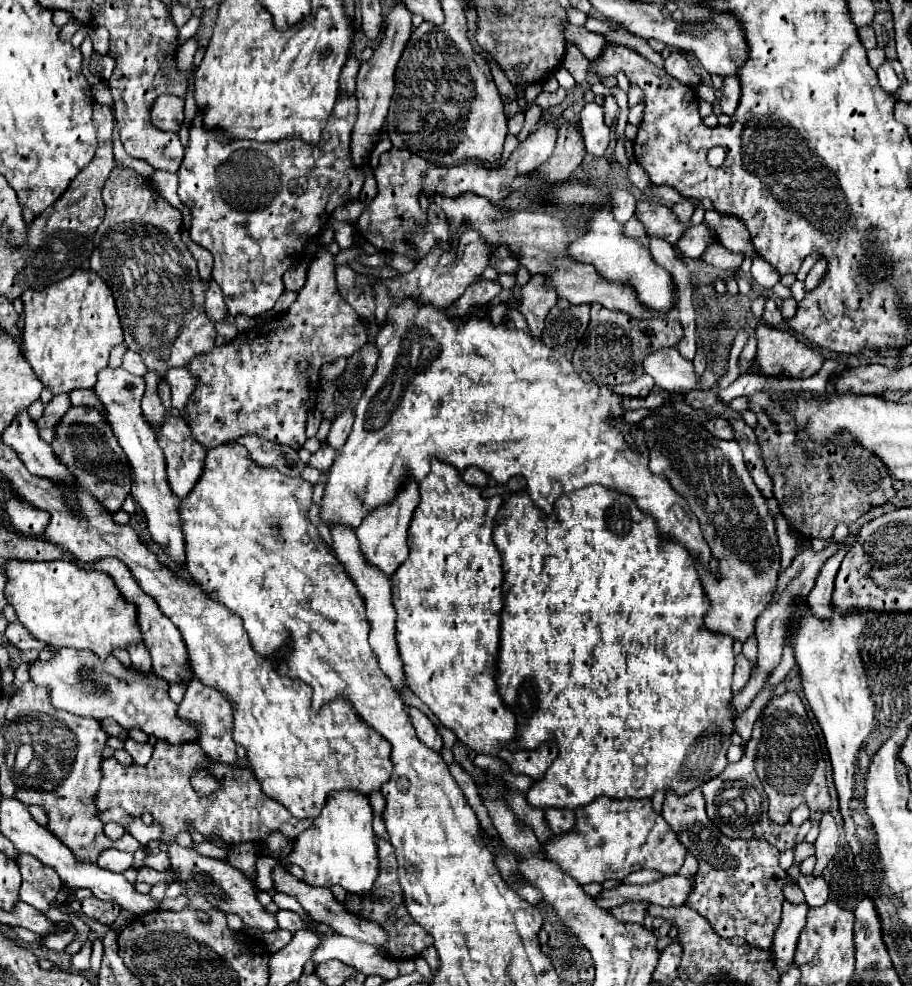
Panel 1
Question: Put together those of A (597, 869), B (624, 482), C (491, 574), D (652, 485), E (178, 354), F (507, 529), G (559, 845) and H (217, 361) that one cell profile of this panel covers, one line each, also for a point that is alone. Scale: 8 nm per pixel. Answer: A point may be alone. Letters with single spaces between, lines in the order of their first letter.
A G
B D
C
E
F
H

